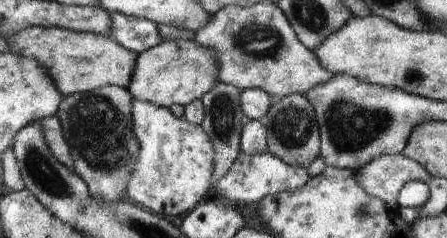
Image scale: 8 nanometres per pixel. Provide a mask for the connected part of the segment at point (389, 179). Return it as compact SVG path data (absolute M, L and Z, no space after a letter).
M401 154L382 155L354 171L357 183L377 199L385 203L389 210L397 209L397 195L409 181L428 183L431 175L420 163Z

